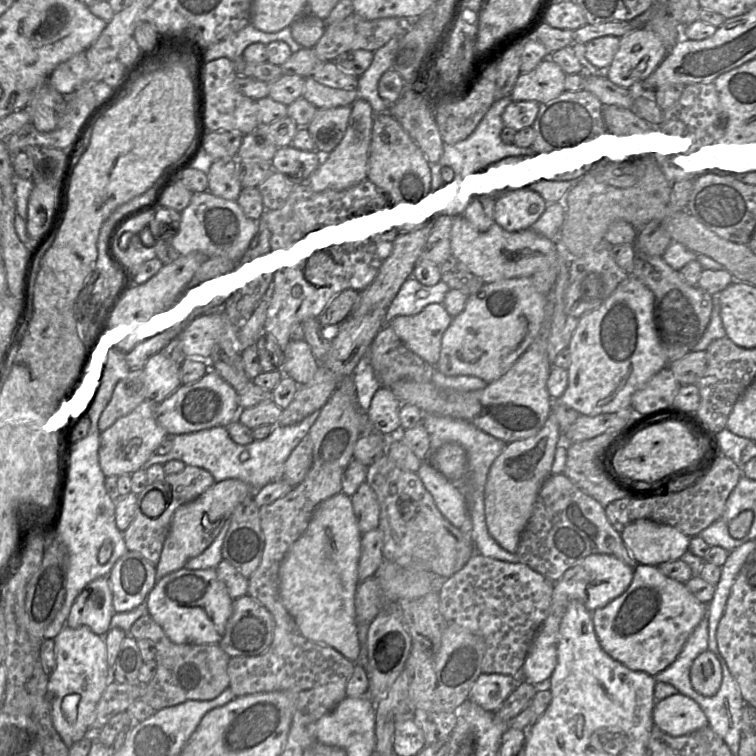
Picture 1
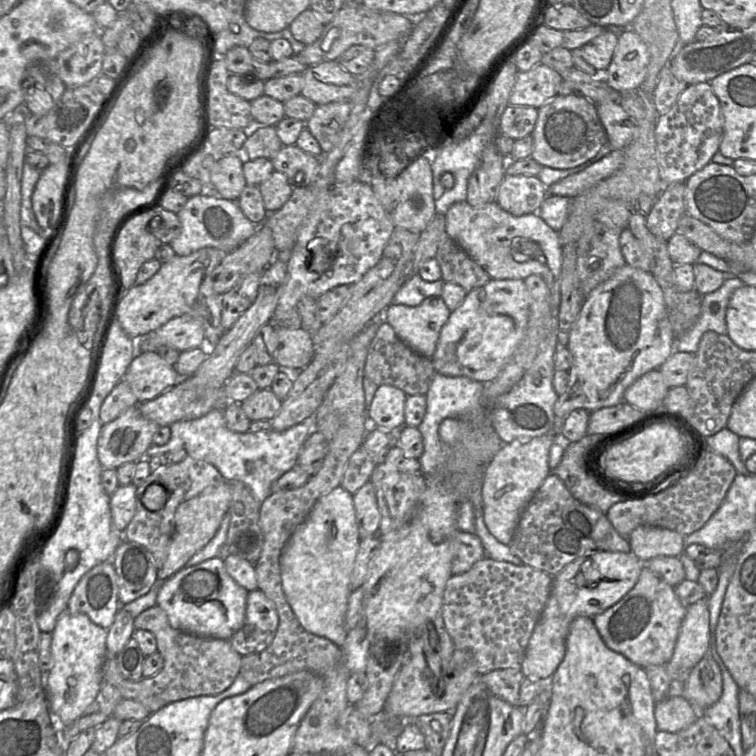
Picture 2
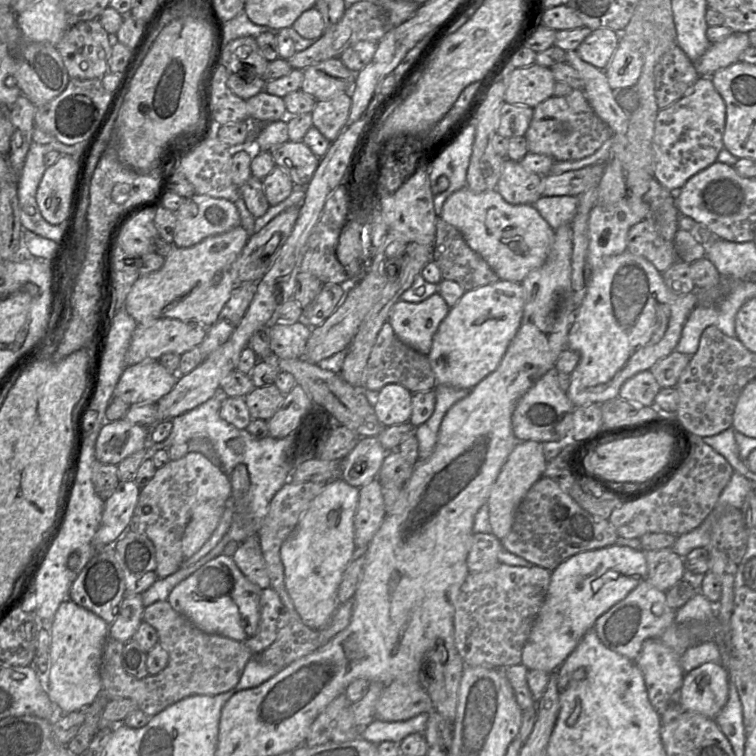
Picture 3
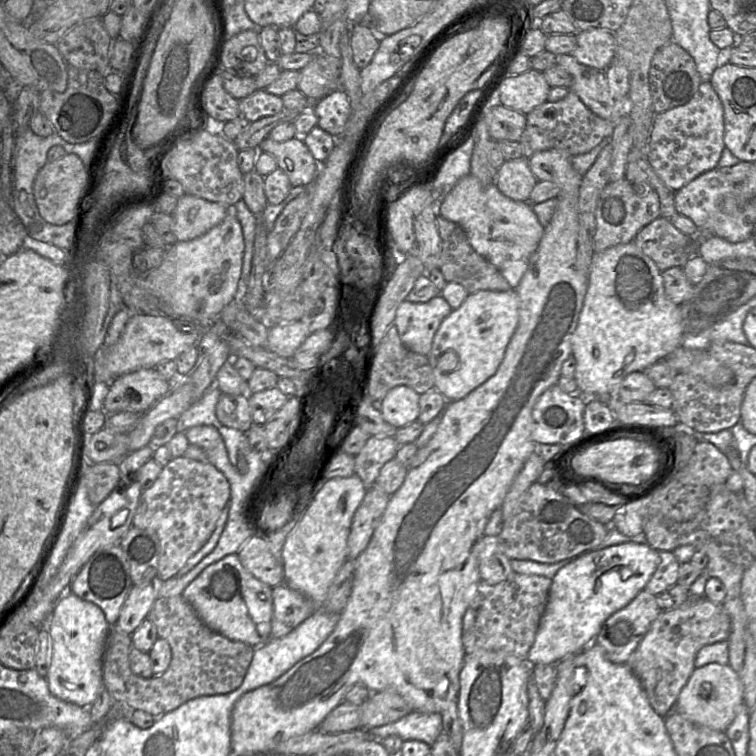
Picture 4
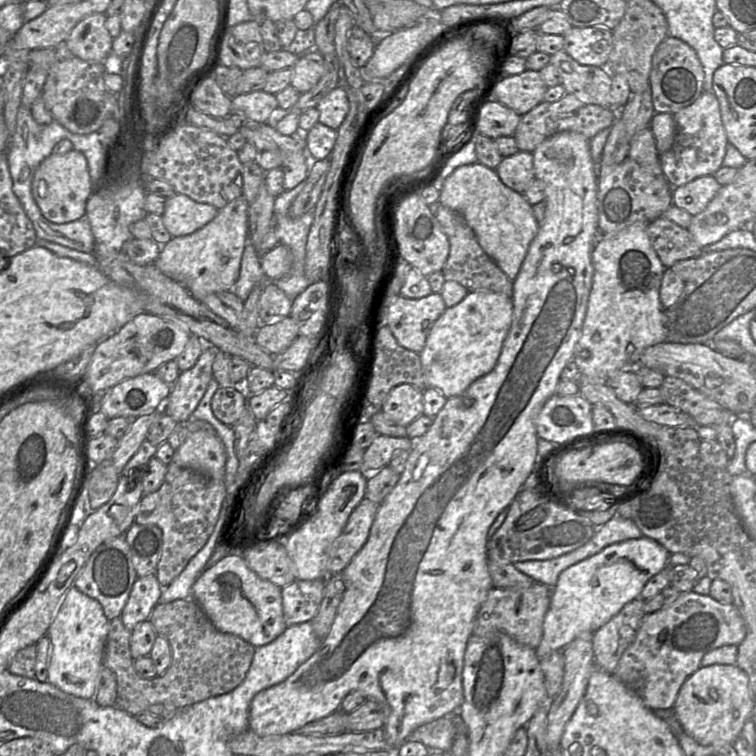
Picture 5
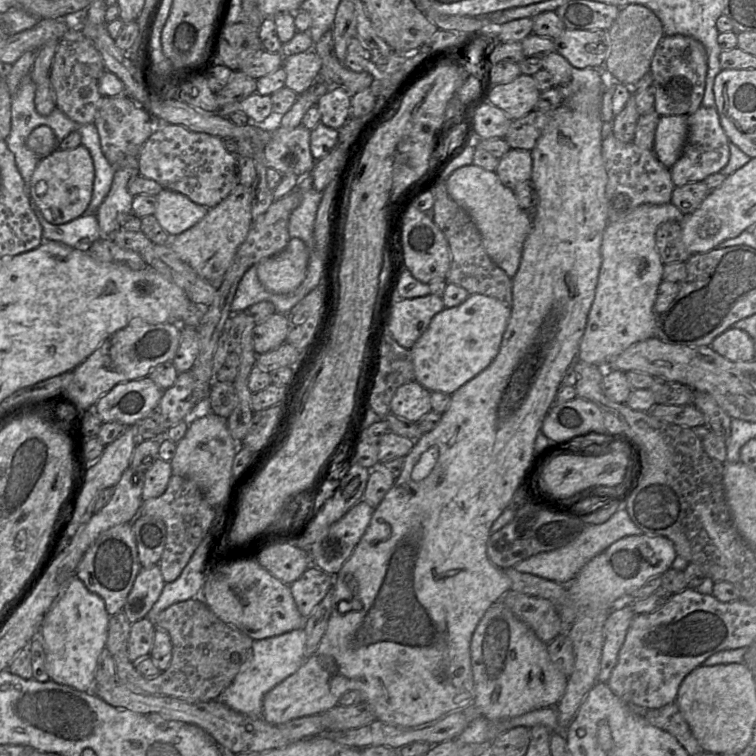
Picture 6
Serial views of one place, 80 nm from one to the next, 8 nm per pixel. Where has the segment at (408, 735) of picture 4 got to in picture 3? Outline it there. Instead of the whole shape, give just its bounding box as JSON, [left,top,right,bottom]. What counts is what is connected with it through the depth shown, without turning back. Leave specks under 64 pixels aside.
[358,713,429,744]

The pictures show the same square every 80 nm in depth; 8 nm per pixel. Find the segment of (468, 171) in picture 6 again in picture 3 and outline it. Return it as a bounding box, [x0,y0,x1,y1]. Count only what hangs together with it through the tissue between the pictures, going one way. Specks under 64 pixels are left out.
[441,187,555,283]

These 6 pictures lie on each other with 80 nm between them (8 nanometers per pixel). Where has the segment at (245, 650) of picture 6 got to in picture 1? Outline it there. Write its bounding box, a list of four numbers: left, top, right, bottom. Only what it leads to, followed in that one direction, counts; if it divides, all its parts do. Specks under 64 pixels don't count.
[129,613,230,711]

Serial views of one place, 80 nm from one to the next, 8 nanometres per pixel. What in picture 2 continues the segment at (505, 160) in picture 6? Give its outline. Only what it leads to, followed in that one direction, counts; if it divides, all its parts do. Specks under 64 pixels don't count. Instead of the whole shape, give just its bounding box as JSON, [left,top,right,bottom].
[496,175,548,216]

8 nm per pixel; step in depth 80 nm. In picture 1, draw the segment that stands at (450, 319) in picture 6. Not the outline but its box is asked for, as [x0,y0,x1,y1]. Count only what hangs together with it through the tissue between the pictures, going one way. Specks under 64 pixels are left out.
[435,277,547,384]

